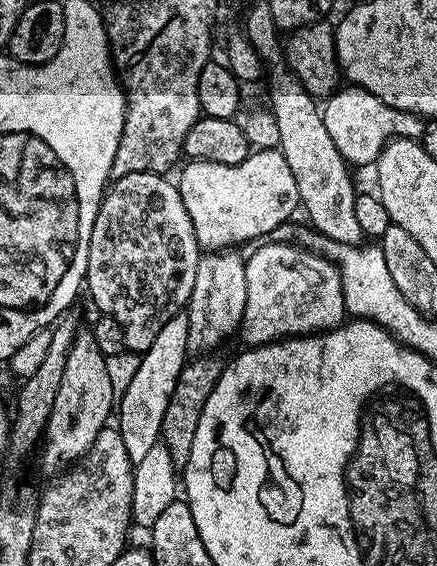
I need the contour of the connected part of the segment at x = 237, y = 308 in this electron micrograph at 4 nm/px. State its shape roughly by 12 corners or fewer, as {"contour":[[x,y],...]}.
{"contour":[[201,254],[188,316],[188,349],[212,353],[240,328],[244,259]]}

